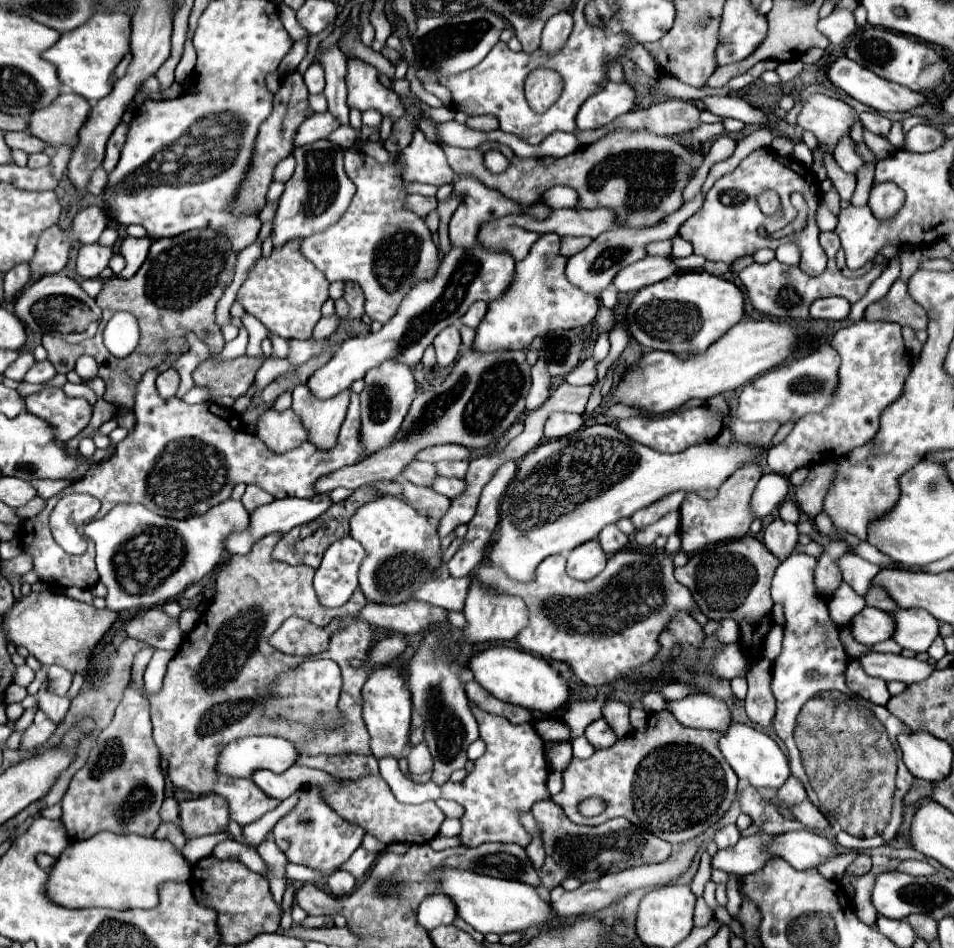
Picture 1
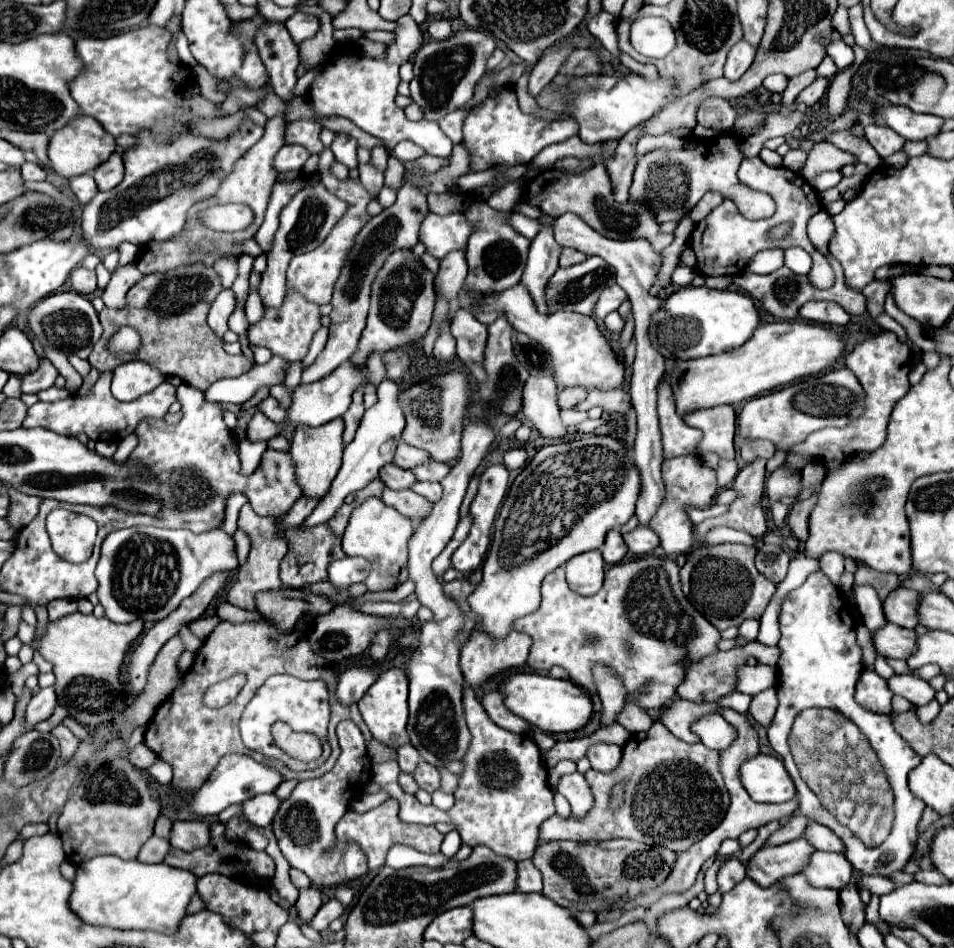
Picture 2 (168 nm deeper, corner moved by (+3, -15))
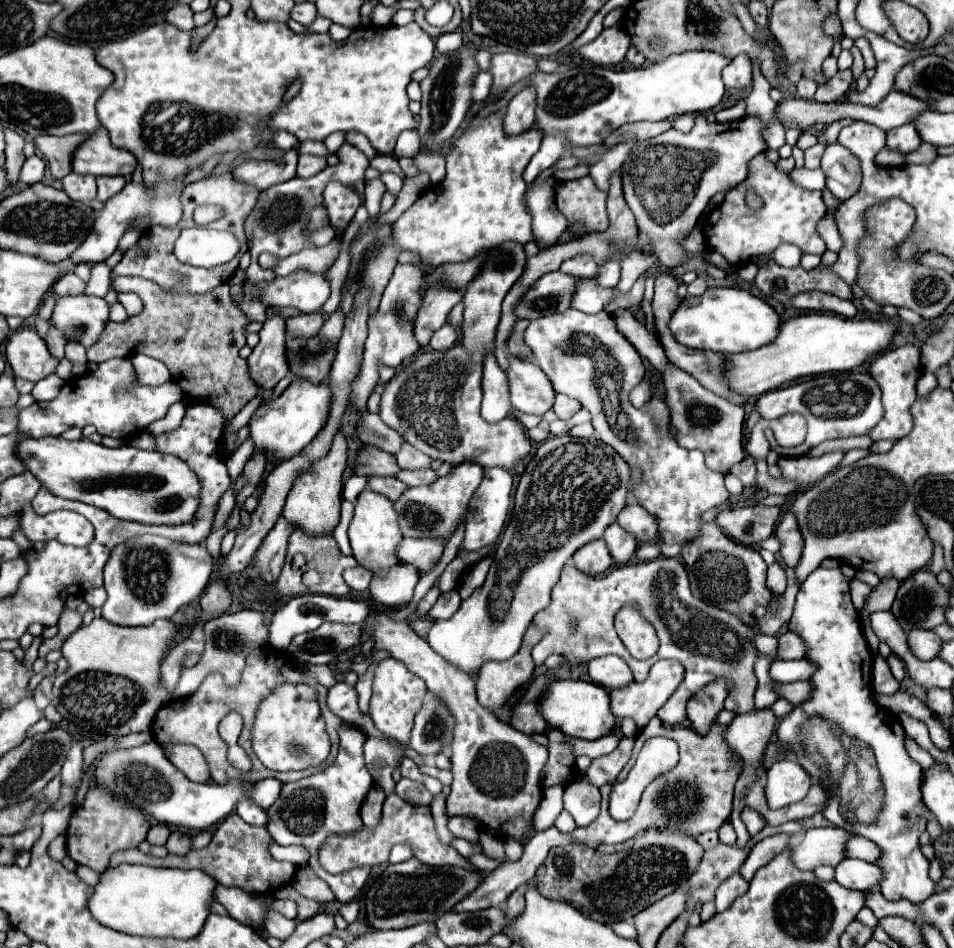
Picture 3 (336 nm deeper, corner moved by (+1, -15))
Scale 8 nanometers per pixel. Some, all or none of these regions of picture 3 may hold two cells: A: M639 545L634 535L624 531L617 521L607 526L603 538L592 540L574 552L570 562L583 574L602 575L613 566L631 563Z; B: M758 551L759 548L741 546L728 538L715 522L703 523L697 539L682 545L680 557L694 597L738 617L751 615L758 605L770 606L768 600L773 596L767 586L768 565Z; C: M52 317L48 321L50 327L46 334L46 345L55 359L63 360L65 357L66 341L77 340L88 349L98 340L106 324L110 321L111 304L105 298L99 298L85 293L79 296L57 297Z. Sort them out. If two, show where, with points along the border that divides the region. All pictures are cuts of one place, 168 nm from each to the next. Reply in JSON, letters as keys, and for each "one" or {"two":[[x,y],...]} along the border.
{"A":{"two":[[603,538],[609,552],[615,565]]},"B":"one","C":{"two":[[51,319],[62,330],[63,336],[67,340]]}}

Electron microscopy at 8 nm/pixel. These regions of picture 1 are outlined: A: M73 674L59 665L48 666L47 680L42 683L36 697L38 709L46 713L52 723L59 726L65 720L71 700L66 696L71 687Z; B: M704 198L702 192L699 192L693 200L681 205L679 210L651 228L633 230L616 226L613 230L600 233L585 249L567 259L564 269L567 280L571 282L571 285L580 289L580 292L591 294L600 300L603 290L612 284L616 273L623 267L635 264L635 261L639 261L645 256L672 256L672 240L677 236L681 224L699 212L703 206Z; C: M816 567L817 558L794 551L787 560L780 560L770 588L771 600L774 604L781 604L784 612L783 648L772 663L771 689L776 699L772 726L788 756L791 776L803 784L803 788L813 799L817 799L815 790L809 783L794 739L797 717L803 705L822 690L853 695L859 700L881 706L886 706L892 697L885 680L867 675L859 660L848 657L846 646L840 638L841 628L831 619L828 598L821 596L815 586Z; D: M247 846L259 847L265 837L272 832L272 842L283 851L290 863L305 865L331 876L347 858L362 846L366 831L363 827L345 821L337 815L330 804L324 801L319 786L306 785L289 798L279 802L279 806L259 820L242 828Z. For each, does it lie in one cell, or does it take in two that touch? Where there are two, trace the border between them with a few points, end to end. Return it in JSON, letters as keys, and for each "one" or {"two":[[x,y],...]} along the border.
{"A":{"two":[[45,681],[45,684],[52,692],[59,696],[65,696]]},"B":{"two":[[672,239],[667,237],[662,240],[652,240],[643,248],[646,255]]},"C":{"two":[[851,659],[845,669],[845,682],[853,694]]},"D":{"two":[[299,791],[295,804],[274,825],[272,831]]}}

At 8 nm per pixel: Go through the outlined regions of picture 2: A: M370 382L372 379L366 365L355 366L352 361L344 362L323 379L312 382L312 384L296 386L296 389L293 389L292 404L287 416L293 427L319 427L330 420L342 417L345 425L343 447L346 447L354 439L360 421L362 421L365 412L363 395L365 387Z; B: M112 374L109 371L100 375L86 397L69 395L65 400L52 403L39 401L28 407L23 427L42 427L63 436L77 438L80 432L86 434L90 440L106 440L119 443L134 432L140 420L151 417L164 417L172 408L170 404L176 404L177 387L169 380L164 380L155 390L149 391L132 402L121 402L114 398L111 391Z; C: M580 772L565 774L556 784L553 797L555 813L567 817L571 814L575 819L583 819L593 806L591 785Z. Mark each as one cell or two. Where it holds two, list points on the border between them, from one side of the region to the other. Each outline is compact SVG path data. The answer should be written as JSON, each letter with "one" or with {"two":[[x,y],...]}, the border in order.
{"A":{"two":[[364,389],[360,387],[351,396],[347,409],[340,416]]},"B":"one","C":{"two":[[556,791],[568,802],[570,813]]}}

